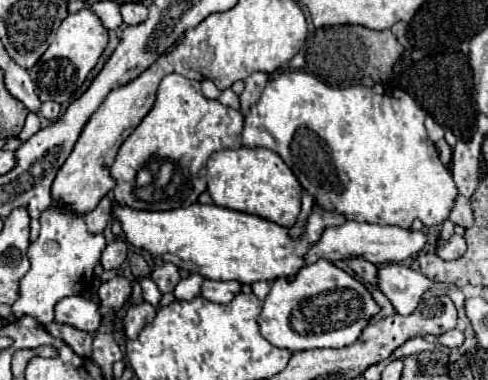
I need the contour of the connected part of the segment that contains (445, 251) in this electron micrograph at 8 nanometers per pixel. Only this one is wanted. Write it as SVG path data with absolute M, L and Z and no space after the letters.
M454 235L450 241L438 241L438 249L436 249L436 253L438 253L442 259L446 259L446 261L460 259L460 257L466 253L464 237Z

